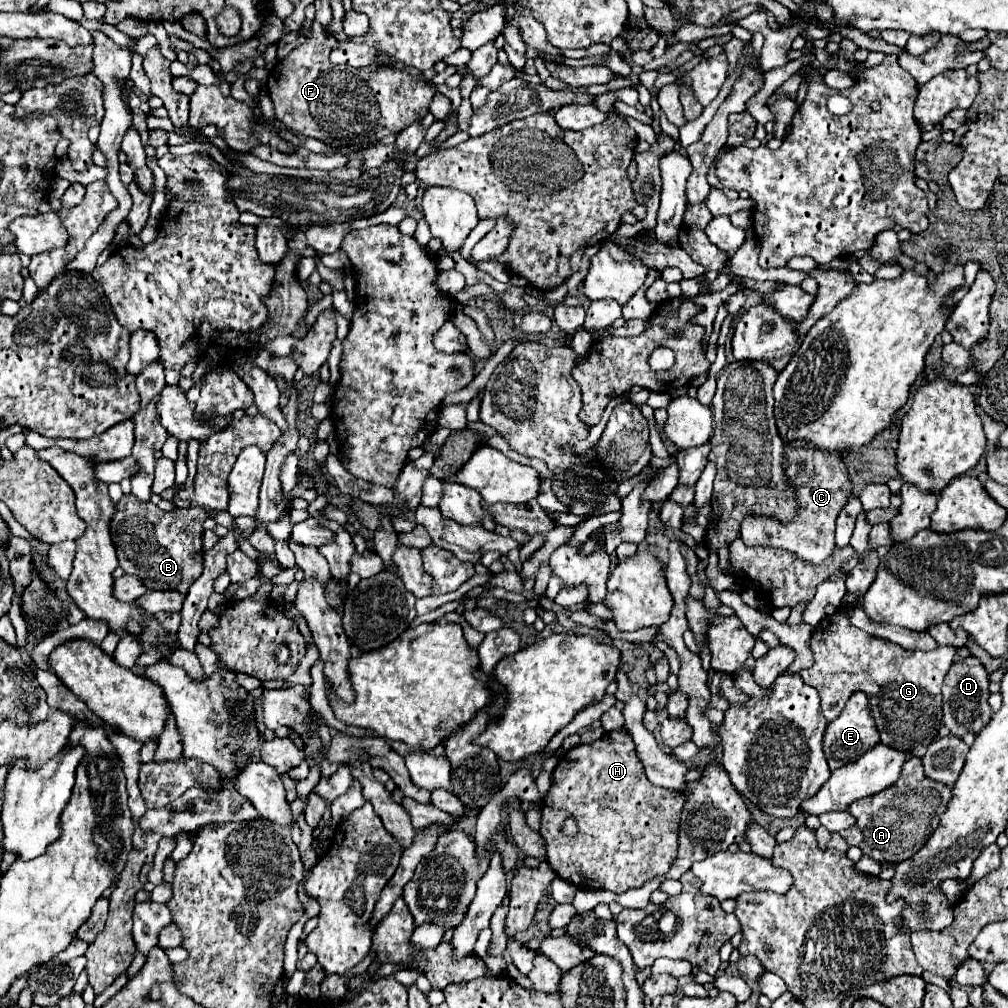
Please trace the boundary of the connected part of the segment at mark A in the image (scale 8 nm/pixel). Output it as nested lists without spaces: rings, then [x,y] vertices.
[[[909,757],[903,765],[901,777],[887,787],[885,791],[871,795],[867,799],[859,799],[847,811],[855,815],[855,827],[843,831],[843,839],[849,845],[857,845],[865,855],[885,863],[901,863],[913,857],[937,829],[941,815],[947,811],[947,805],[953,797],[953,787],[931,781],[923,771],[921,757]]]

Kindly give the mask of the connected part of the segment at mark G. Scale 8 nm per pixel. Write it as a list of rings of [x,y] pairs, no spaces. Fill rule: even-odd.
[[[839,609],[835,615],[825,617],[815,627],[809,647],[813,651],[813,667],[803,669],[799,675],[803,677],[805,683],[813,685],[819,691],[821,711],[827,721],[831,721],[839,715],[839,711],[843,709],[843,705],[847,703],[847,699],[851,697],[853,691],[863,691],[869,697],[869,711],[871,711],[871,717],[875,719],[875,725],[879,729],[883,745],[897,749],[897,751],[903,751],[909,757],[915,751],[927,749],[929,743],[937,739],[939,729],[943,725],[941,687],[943,687],[943,679],[945,679],[949,667],[953,665],[955,647],[939,647],[937,651],[929,651],[929,653],[907,651],[901,645],[887,643],[883,639],[875,639],[869,633],[853,627],[849,623],[845,609]]]

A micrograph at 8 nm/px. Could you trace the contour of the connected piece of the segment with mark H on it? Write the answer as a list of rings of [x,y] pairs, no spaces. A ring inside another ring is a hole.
[[[627,729],[605,733],[599,741],[591,745],[577,745],[567,751],[555,771],[553,785],[543,799],[543,819],[539,833],[547,843],[547,861],[555,867],[555,873],[579,889],[609,889],[613,893],[623,893],[631,887],[641,887],[647,879],[665,875],[677,855],[677,831],[679,815],[685,797],[681,791],[671,791],[653,785],[639,763],[635,745]],[[573,815],[579,825],[579,833],[573,839],[561,835],[563,821]]]

